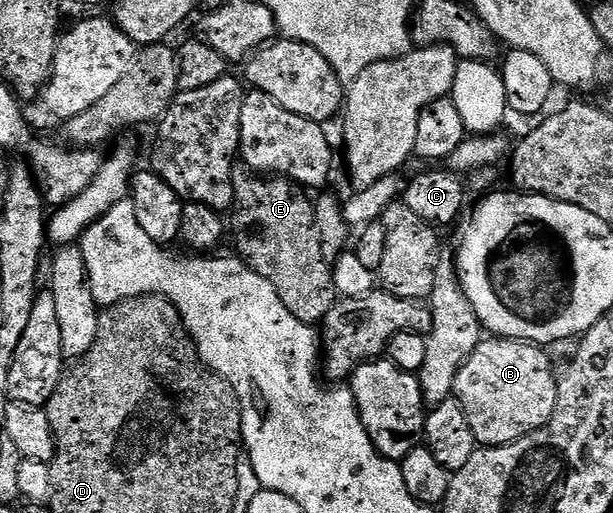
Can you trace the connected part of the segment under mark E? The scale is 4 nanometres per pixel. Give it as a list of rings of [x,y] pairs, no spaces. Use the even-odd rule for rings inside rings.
[[[238,166],[234,170],[234,206],[232,217],[242,228],[255,228],[258,232],[246,232],[238,240],[238,252],[243,264],[246,264],[260,278],[268,278],[280,294],[280,302],[292,310],[300,322],[314,326],[326,315],[332,306],[337,304],[340,297],[334,285],[334,273],[329,260],[322,259],[320,238],[314,229],[314,200],[306,197],[301,184],[293,180],[283,180],[280,176],[267,176],[265,174],[251,174],[245,167]]]

